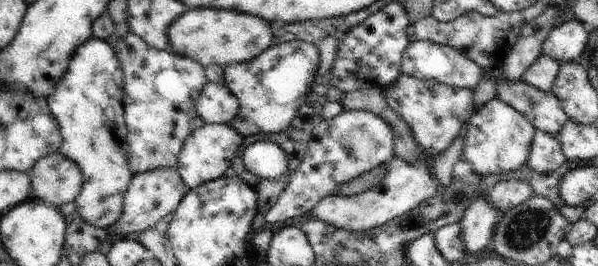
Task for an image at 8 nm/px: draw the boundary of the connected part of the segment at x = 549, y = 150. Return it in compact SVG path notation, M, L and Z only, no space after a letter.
M536 129L525 164L540 174L552 174L567 158L553 134Z

